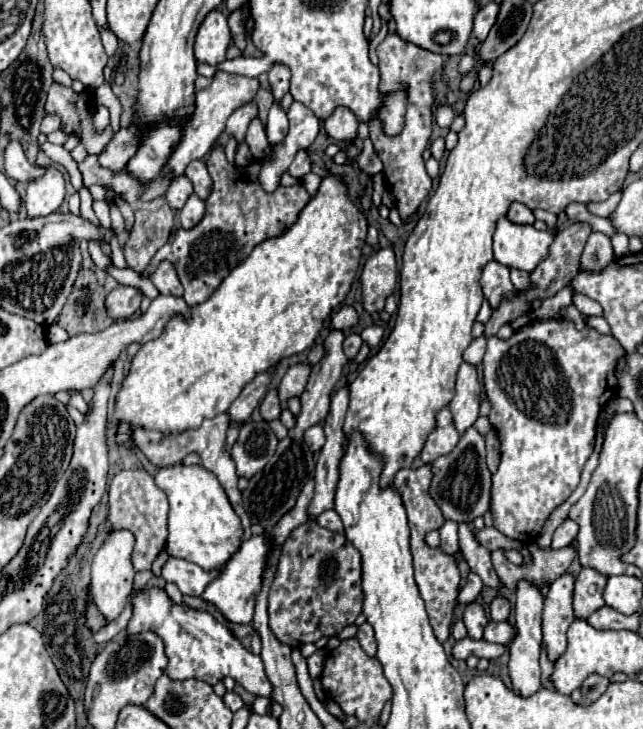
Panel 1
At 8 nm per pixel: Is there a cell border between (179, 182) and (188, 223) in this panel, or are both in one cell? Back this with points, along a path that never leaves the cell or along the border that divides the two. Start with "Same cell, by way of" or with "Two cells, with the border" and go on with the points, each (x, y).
Two cells, with the border (177, 212), (179, 210), (182, 210), (182, 207), (184, 207), (184, 205), (186, 204), (188, 197), (190, 197), (190, 195), (193, 194)

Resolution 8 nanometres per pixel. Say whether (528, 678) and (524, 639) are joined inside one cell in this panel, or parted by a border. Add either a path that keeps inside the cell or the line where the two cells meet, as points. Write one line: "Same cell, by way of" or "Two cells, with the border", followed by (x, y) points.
Same cell, by way of (524, 659)

